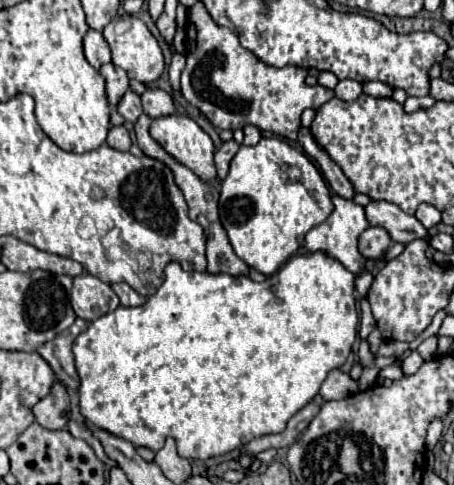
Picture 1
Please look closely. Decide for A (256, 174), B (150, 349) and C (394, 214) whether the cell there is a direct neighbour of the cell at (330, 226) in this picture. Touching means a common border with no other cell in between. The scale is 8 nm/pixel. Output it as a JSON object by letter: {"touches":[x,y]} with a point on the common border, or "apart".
{"A":{"touches":[322,222]},"B":{"touches":[334,259]},"C":{"touches":[366,217]}}

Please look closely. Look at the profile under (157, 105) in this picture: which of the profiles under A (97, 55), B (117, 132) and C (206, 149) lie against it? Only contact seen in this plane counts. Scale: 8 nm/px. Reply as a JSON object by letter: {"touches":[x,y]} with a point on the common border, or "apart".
{"A":"apart","B":"apart","C":{"touches":[163,115]}}

